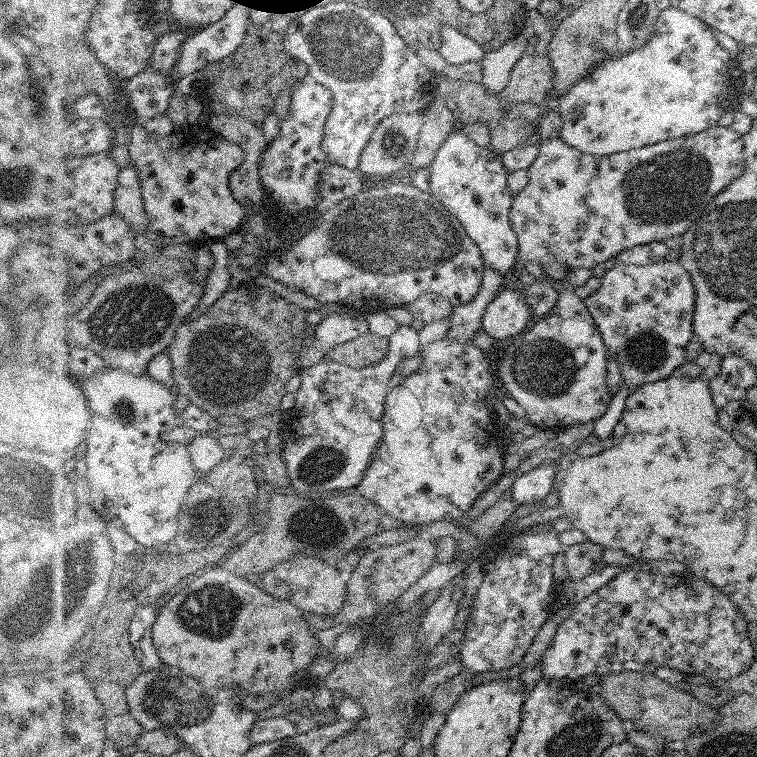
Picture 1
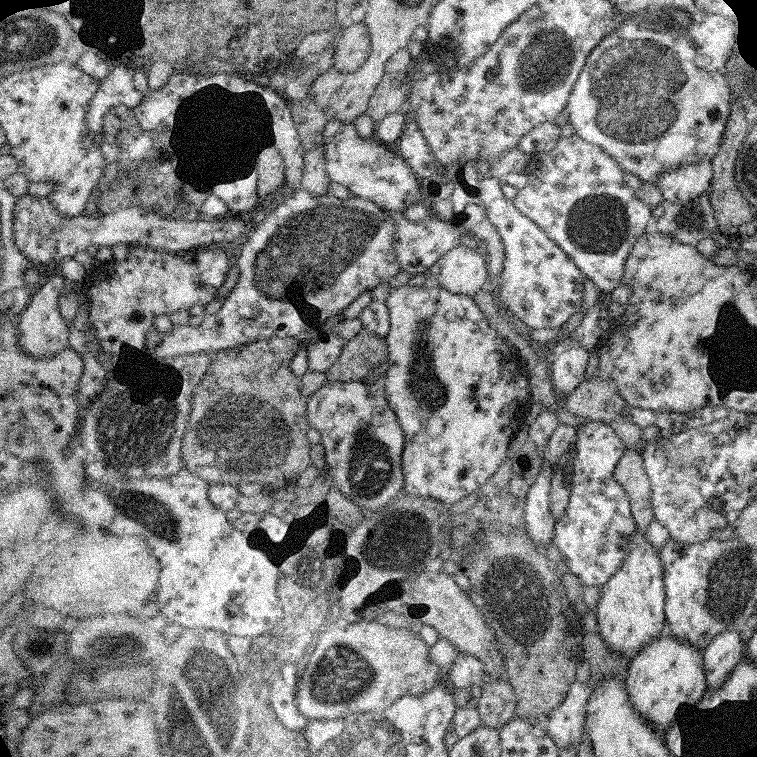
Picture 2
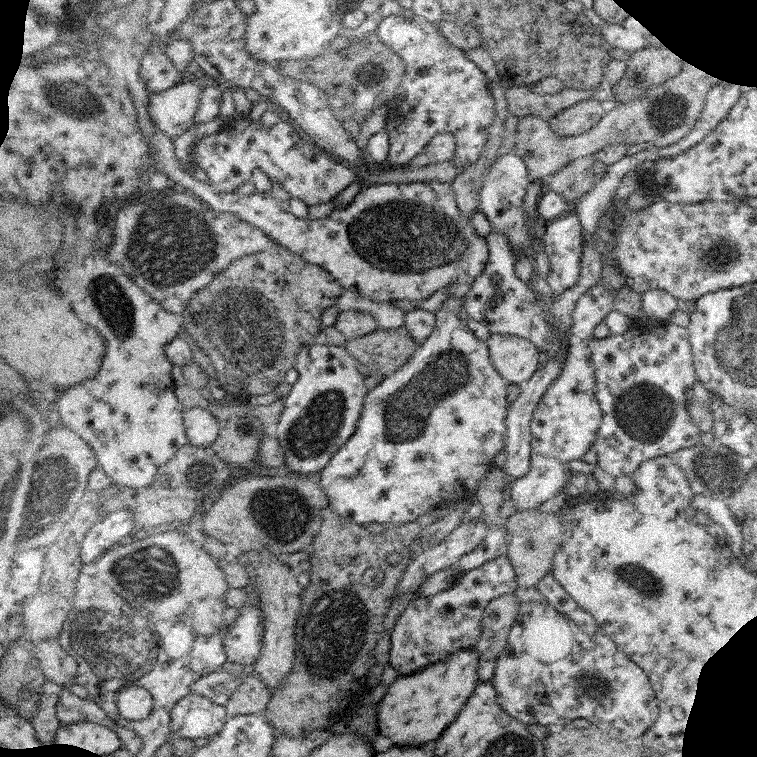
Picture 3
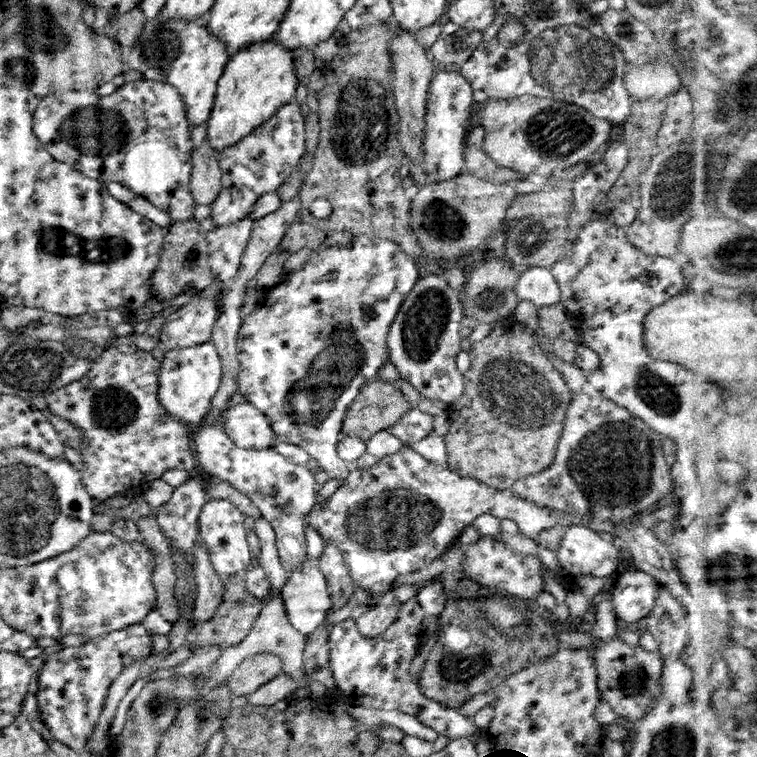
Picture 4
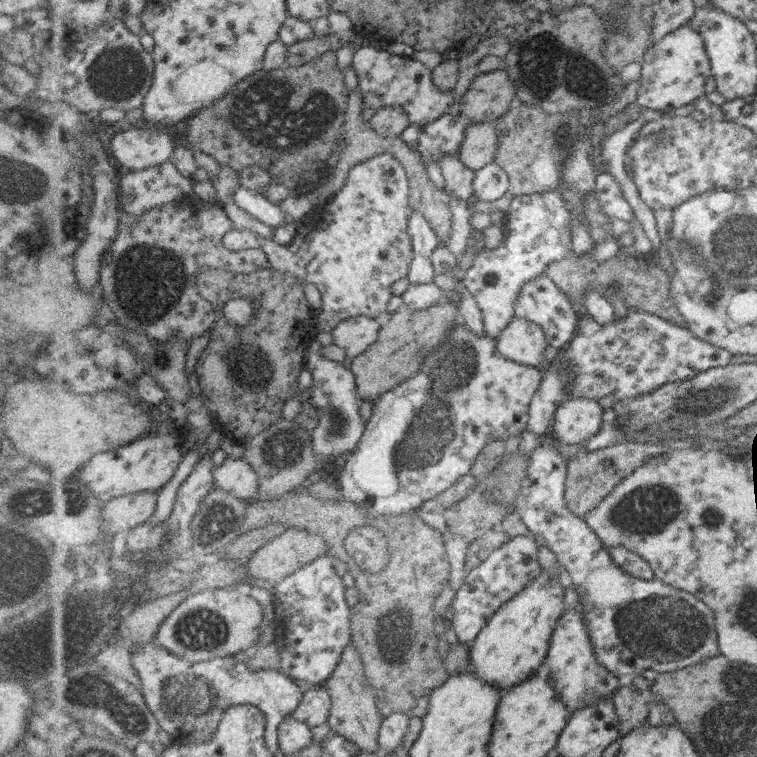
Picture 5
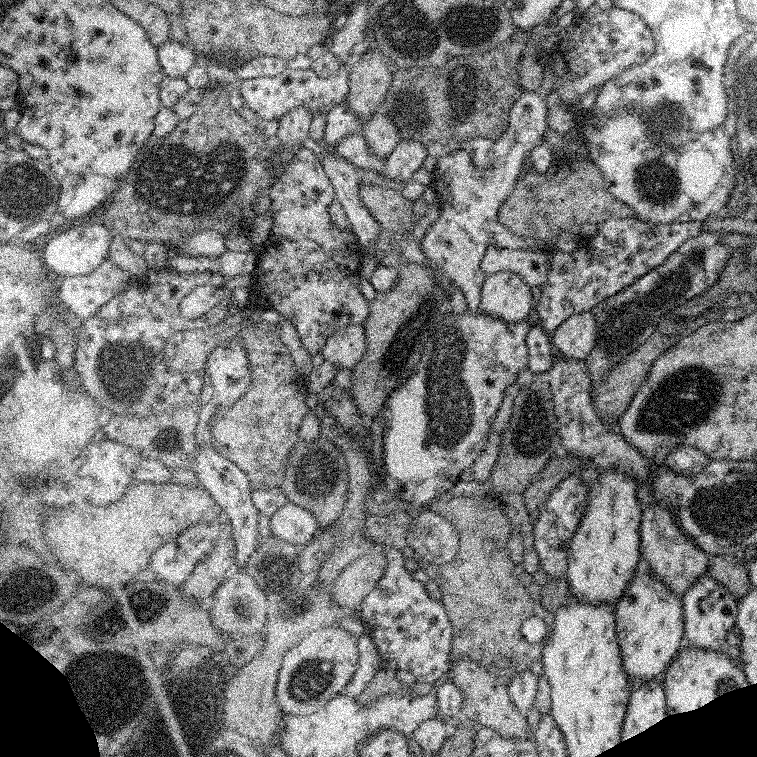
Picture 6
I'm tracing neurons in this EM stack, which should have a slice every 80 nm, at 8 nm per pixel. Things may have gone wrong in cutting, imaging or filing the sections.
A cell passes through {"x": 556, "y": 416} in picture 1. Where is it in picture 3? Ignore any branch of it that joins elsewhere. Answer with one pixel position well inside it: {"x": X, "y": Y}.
{"x": 566, "y": 421}

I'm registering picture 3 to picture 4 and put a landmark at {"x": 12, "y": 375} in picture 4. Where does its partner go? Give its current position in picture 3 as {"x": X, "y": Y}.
{"x": 734, "y": 469}

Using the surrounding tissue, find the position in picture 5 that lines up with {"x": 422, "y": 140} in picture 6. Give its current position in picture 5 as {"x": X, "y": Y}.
{"x": 508, "y": 173}

